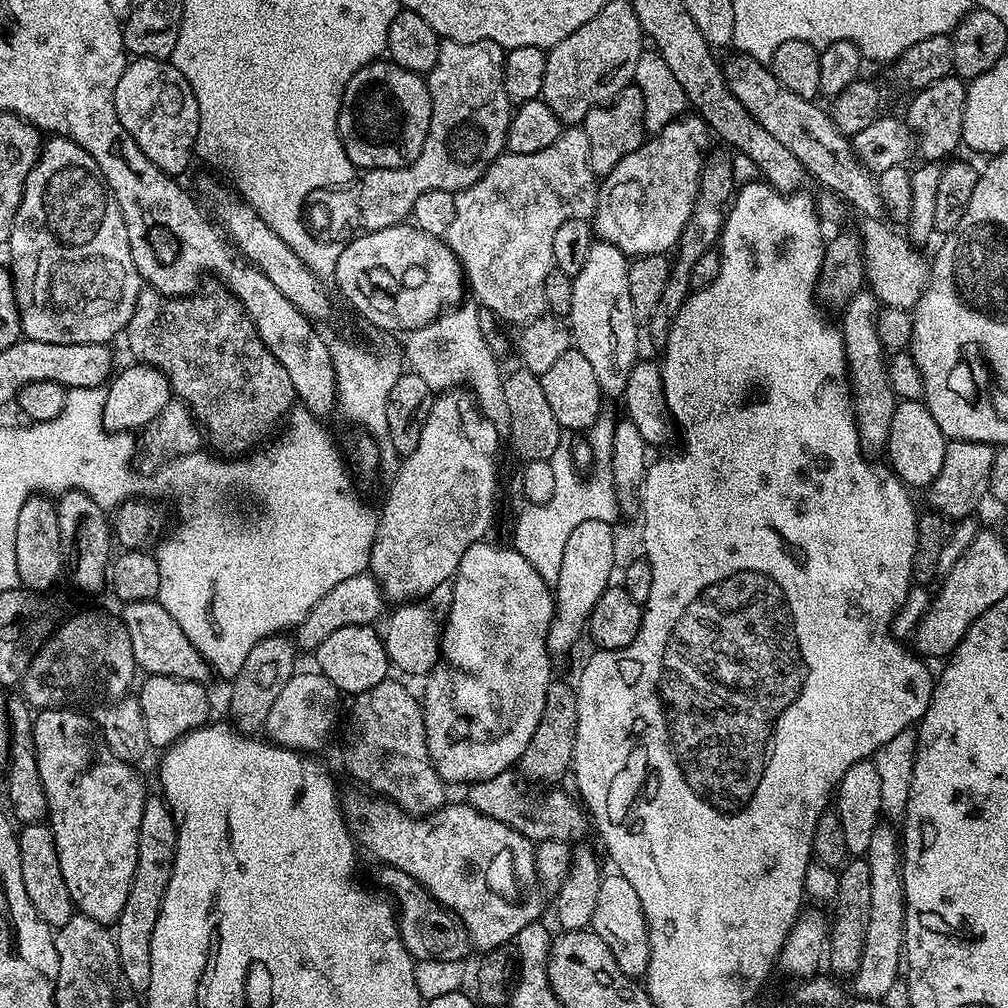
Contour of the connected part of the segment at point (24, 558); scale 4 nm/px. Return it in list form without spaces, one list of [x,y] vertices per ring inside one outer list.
[[[44,494],[26,498],[22,510],[18,510],[18,522],[14,530],[14,558],[19,583],[37,594],[47,593],[60,580],[60,571],[66,568],[66,549],[62,546],[62,534],[58,530],[56,500]]]

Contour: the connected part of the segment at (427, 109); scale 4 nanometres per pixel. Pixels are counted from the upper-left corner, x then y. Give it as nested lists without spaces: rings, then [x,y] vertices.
[[[381,58],[350,78],[340,103],[338,134],[357,169],[404,168],[422,154],[431,117],[432,103],[425,77]]]

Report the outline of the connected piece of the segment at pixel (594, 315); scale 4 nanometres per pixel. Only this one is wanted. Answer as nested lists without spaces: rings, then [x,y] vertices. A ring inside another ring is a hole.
[[[593,241],[582,270],[573,277],[573,305],[568,325],[573,345],[589,359],[603,393],[621,395],[638,353],[638,321],[633,314],[629,259],[612,243]]]

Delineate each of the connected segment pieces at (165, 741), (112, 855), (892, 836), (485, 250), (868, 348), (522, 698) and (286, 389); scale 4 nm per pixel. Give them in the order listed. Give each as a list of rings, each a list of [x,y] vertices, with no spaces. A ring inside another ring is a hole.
[[[145,675],[143,679],[138,699],[149,749],[166,749],[175,740],[181,740],[188,732],[193,732],[195,728],[205,727],[209,723],[208,711],[211,710],[212,704],[208,701],[208,692],[201,681],[149,675]]]
[[[46,708],[37,711],[32,721],[38,774],[48,803],[46,820],[54,834],[73,909],[112,926],[119,921],[126,894],[130,894],[146,793],[136,768],[112,756],[97,721],[74,709]]]
[[[881,822],[875,828],[873,837],[870,838],[870,846],[865,852],[865,859],[870,866],[870,922],[867,924],[866,945],[863,947],[862,960],[859,968],[852,977],[854,993],[859,999],[882,1000],[899,981],[898,972],[902,970],[903,940],[904,940],[904,883],[902,871],[902,844],[899,835],[887,825]]]
[[[568,126],[553,144],[538,154],[508,152],[484,171],[474,186],[454,195],[454,218],[446,237],[448,248],[460,260],[467,287],[481,309],[490,311],[497,321],[509,320],[523,326],[545,315],[546,274],[554,270],[554,233],[567,220],[588,220],[596,211],[600,184],[590,166],[590,138],[583,127]]]
[[[862,290],[843,305],[844,321],[839,321],[838,324],[848,360],[848,378],[852,381],[852,409],[856,412],[860,451],[865,454],[883,453],[887,449],[890,421],[894,418],[894,410],[898,403],[888,377],[886,349],[878,336],[876,325],[881,308],[880,301],[871,290]]]
[[[485,538],[470,546],[451,579],[453,602],[442,631],[441,657],[426,676],[428,685],[422,694],[429,757],[448,786],[476,784],[519,765],[534,730],[538,730],[546,690],[554,679],[554,660],[547,648],[547,631],[555,612],[553,589],[515,546],[503,548],[490,541]]]
[[[223,286],[215,287],[208,288],[205,292],[197,290],[186,296],[167,296],[153,288],[141,287],[138,300],[134,302],[134,314],[128,323],[126,337],[128,336],[128,348],[132,351],[131,359],[142,364],[148,364],[152,368],[157,368],[168,379],[168,384],[171,386],[173,393],[188,405],[192,415],[206,429],[207,443],[209,440],[213,444],[211,447],[225,457],[240,458],[253,450],[259,449],[281,427],[282,421],[293,411],[294,405],[297,403],[296,391],[290,382],[290,374],[286,374],[286,370],[282,370],[282,364],[274,358],[274,354],[270,354],[270,350],[266,350],[262,338],[256,333],[254,322],[244,312],[244,307],[240,305],[240,301],[227,288]]]

